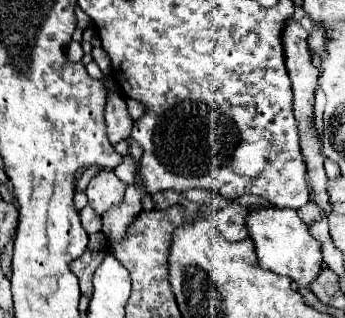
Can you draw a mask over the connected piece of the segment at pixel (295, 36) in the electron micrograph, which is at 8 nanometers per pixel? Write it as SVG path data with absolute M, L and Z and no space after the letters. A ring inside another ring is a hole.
M290 20L286 24L284 30L284 48L286 48L286 68L292 80L292 92L294 92L294 116L296 116L296 124L298 124L298 136L300 136L300 152L304 156L306 162L306 174L308 174L308 186L312 188L312 202L318 204L322 210L328 204L326 198L326 174L324 174L324 156L320 152L320 140L318 140L318 132L314 128L314 92L316 92L316 82L318 82L318 68L312 66L310 60L310 52L308 52L308 34L306 30Z

